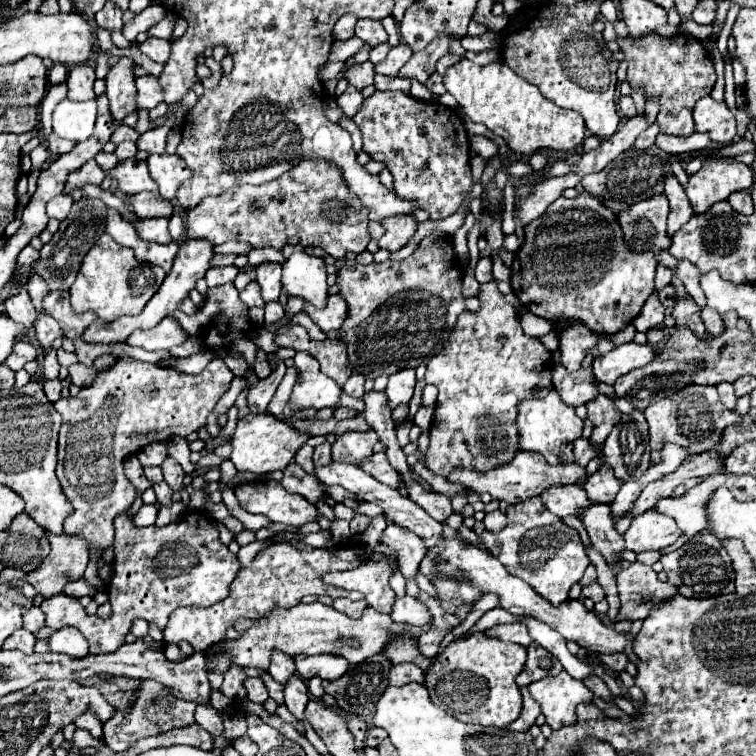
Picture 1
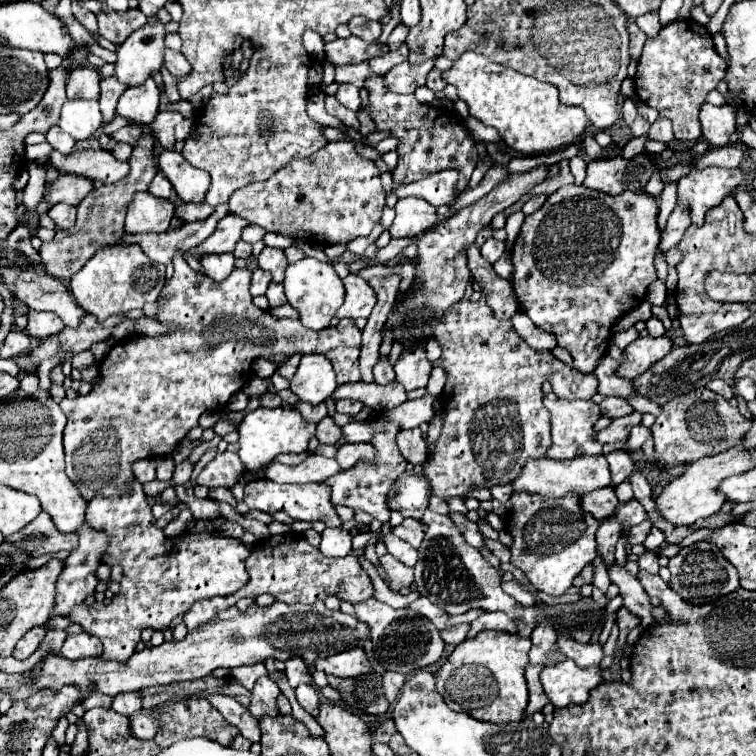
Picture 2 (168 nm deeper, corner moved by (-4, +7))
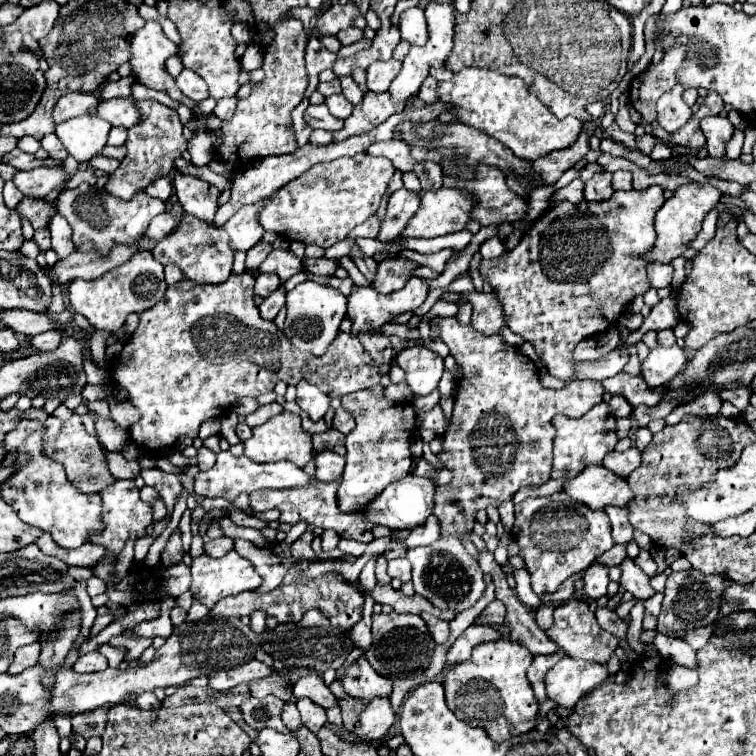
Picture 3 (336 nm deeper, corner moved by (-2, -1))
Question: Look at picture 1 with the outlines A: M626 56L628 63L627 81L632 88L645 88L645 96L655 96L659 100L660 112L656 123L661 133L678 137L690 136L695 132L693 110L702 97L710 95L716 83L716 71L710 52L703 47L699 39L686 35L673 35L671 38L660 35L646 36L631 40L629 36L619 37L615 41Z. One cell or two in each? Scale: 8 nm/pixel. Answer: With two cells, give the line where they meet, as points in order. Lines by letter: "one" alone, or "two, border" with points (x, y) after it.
A: one

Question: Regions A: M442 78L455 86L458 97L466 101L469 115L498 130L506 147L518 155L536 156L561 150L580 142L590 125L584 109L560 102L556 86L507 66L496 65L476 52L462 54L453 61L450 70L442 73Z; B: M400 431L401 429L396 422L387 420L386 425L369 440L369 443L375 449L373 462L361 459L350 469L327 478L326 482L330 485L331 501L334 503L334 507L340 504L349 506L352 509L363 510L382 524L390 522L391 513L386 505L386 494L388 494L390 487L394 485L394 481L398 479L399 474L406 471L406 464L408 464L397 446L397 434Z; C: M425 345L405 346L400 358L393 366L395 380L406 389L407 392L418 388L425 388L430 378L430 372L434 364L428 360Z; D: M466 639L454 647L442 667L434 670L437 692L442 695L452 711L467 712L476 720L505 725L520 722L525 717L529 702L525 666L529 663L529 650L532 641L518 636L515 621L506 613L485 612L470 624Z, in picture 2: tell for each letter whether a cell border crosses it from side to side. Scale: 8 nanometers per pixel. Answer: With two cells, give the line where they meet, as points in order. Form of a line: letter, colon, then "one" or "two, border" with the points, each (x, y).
A: one
B: one
C: one
D: two, border (516, 633), (500, 630), (483, 630), (467, 639)

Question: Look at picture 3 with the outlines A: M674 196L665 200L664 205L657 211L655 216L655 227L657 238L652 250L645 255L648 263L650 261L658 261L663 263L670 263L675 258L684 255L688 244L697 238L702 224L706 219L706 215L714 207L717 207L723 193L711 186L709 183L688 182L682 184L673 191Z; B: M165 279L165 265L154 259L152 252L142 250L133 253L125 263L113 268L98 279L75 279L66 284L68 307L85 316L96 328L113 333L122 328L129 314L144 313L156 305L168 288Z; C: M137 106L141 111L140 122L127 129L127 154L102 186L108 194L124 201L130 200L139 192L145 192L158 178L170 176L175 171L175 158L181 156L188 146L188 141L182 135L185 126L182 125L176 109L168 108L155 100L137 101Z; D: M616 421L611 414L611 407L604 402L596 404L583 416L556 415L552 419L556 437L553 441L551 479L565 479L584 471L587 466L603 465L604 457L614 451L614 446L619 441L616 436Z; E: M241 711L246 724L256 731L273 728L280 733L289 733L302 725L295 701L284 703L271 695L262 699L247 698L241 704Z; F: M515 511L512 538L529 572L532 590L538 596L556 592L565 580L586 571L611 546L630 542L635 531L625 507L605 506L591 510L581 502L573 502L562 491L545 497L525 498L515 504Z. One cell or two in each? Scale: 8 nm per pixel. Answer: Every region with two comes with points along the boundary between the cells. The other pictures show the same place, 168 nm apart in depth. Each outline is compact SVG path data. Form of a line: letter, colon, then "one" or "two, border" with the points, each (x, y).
A: one
B: one
C: one
D: one
E: two, border (284, 703), (279, 712), (280, 719), (290, 731)
F: two, border (603, 509), (609, 521), (610, 535), (614, 543)

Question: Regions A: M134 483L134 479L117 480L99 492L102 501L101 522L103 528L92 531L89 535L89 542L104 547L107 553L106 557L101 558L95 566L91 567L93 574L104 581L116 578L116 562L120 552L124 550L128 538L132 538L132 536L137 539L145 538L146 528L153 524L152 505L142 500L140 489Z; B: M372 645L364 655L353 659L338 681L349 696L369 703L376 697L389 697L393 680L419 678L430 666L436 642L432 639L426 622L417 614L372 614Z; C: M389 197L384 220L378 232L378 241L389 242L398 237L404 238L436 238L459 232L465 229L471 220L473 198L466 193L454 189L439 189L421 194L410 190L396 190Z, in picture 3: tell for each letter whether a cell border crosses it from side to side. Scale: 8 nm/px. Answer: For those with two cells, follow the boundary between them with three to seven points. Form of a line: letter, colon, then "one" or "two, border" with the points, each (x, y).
A: one
B: two, border (365, 654), (369, 665), (377, 673), (388, 677), (392, 681)
C: two, border (420, 194), (417, 209), (400, 233), (401, 236)

